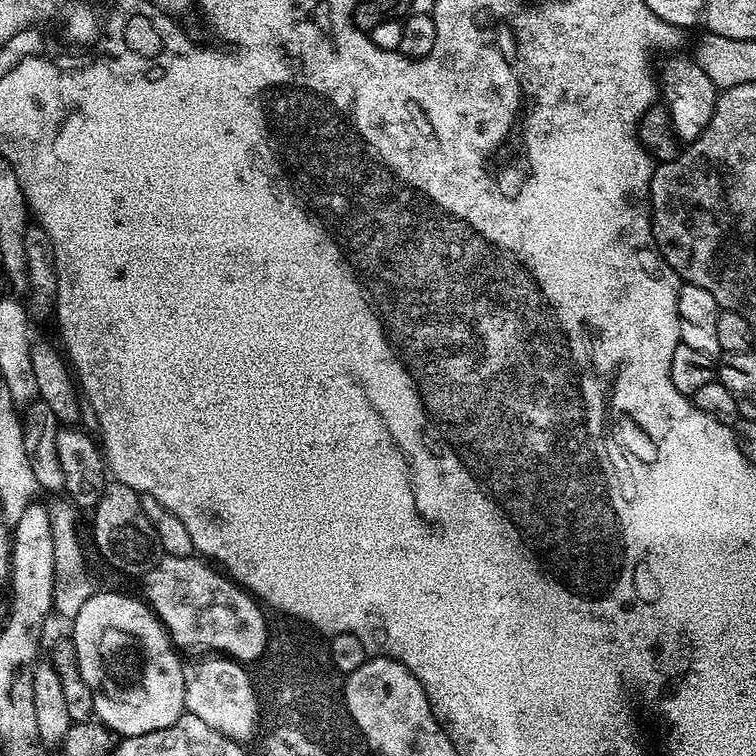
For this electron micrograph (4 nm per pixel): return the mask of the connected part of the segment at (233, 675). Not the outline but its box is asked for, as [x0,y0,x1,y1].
[184,658,258,742]

